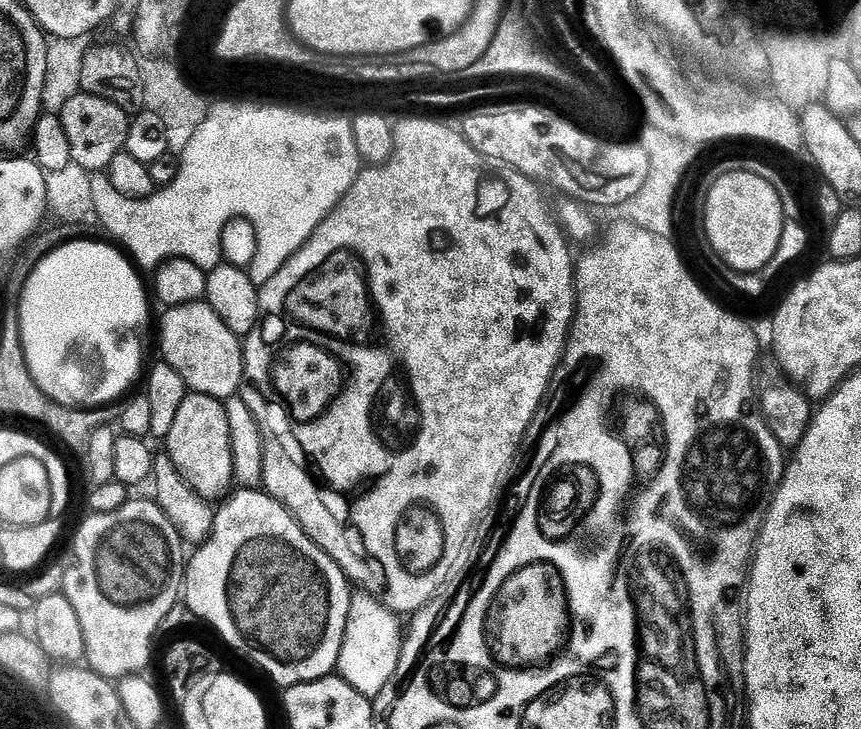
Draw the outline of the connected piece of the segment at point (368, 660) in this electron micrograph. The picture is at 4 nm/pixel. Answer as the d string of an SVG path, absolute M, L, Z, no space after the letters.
M360 590L353 595L352 605L350 606L350 614L346 618L346 634L342 638L342 650L340 651L340 662L338 665L338 675L340 679L345 680L350 686L354 686L354 690L358 690L358 694L362 694L363 696L374 698L380 691L382 690L382 686L386 686L386 682L390 682L390 678L394 678L396 676L396 671L398 670L398 662L400 661L400 651L402 650L402 646L404 645L405 633L402 631L402 624L400 628L400 620L395 616L394 613L391 612L390 609L384 605L385 601L383 599L369 596L367 592Z

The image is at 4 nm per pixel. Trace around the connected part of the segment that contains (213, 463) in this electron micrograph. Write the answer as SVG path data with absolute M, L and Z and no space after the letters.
M189 391L174 418L174 426L170 426L166 444L166 455L171 458L173 467L179 469L183 481L205 502L213 502L212 500L216 499L219 501L229 495L234 481L230 418L225 401L215 400L213 396L201 392Z

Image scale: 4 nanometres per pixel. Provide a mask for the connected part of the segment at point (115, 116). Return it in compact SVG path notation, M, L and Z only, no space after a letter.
M80 92L66 102L65 108L59 112L59 118L70 142L75 167L84 168L90 174L100 174L110 166L110 162L114 162L114 154L125 151L130 116L114 102L92 96L89 92Z

